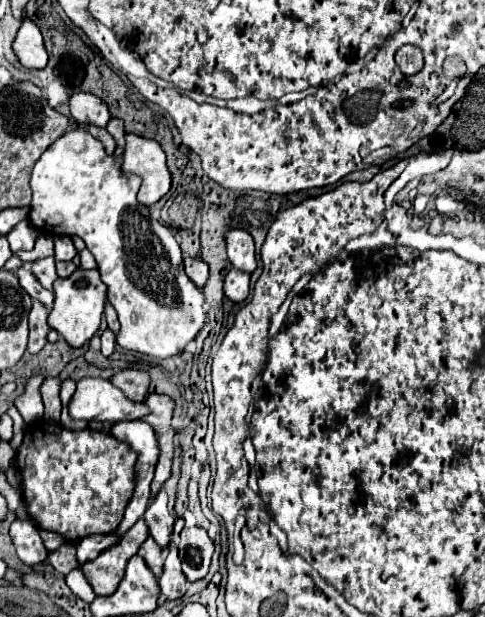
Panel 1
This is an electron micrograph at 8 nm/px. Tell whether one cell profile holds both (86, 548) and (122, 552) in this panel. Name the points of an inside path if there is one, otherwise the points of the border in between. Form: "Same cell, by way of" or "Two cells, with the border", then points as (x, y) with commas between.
Two cells, with the border (81, 565), (95, 560), (100, 555), (100, 552), (104, 552), (110, 546), (118, 544), (121, 539)

